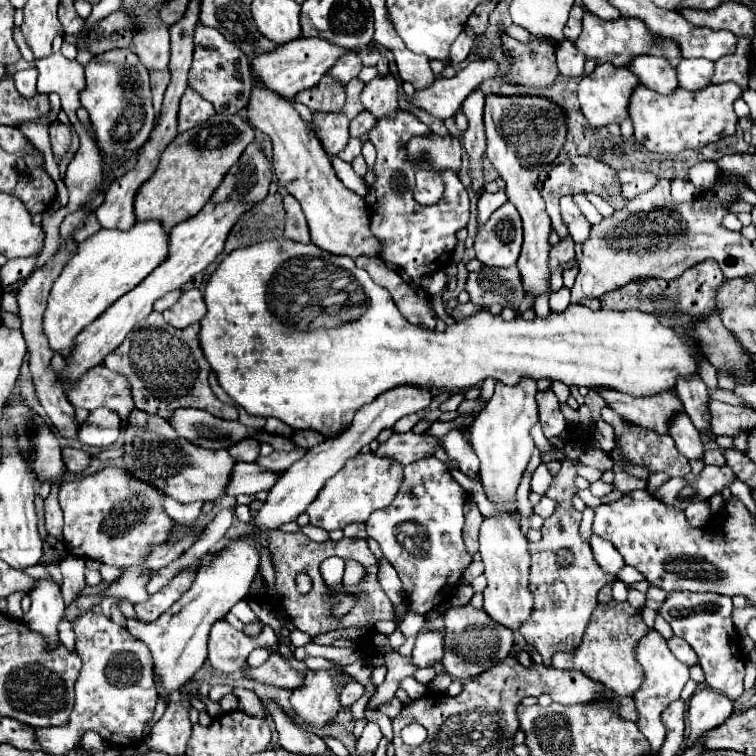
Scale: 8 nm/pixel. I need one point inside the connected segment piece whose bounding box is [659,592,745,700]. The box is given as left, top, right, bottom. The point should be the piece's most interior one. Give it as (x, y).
(704, 620)

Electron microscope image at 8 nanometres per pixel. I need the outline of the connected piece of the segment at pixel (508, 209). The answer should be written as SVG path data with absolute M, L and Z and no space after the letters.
M507 202L479 226L475 236L475 254L487 266L513 266L519 258L523 242L521 216L517 208Z

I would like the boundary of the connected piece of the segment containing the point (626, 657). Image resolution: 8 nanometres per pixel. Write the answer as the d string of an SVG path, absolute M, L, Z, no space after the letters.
M609 602L599 604L591 616L587 632L583 636L581 648L575 652L557 652L553 656L553 668L561 670L579 670L591 680L601 682L603 686L619 692L623 696L631 696L641 688L643 668L635 658L635 650L639 640L649 632L639 610L635 610L629 602Z

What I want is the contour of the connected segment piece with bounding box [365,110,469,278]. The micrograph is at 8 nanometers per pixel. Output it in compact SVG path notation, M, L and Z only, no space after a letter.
M401 110L395 120L379 120L371 128L369 140L377 148L377 162L373 168L377 180L369 188L365 200L371 208L371 230L377 238L383 238L381 258L403 268L411 278L421 278L451 262L451 252L457 242L455 232L469 222L469 196L459 176L453 170L445 170L442 174L445 191L439 204L421 206L413 198L415 170L407 156L407 142L413 136L431 136L431 130L413 114Z

